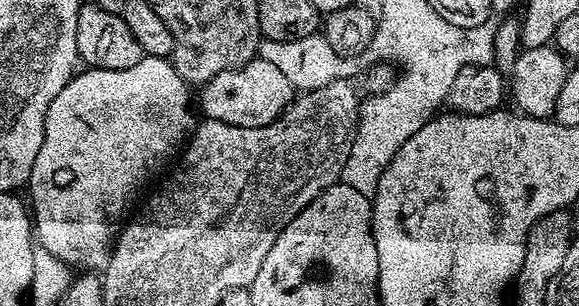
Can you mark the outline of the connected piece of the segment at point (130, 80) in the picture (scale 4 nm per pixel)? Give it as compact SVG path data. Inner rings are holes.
M142 55L141 60L135 66L127 70L103 70L102 68L89 68L80 74L74 75L63 90L51 102L51 106L45 115L45 133L43 134L43 146L39 146L39 154L35 158L35 166L31 166L31 174L27 185L28 203L31 205L31 223L35 233L35 240L40 247L53 254L55 258L73 270L97 270L109 259L111 245L115 240L115 228L113 223L117 220L117 215L121 212L121 207L125 204L125 199L160 166L165 160L165 155L186 139L189 124L189 92L185 80L173 68L172 63L163 56Z

